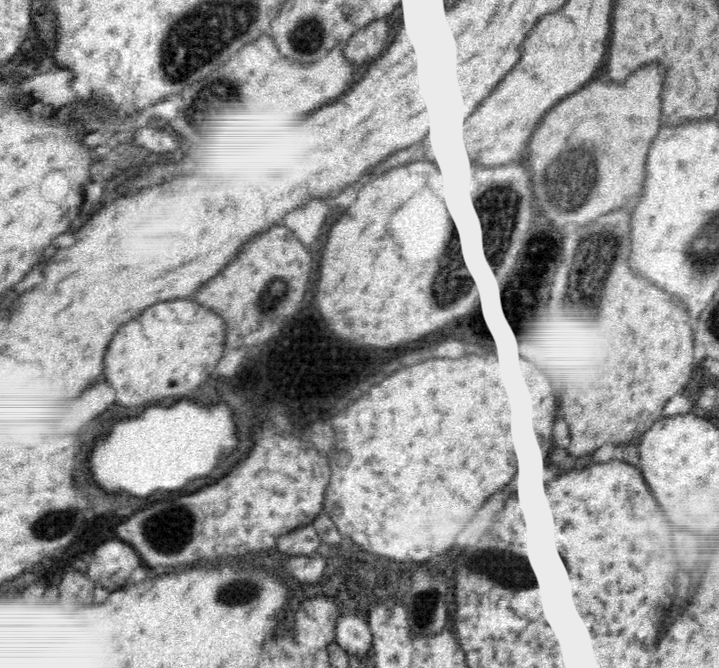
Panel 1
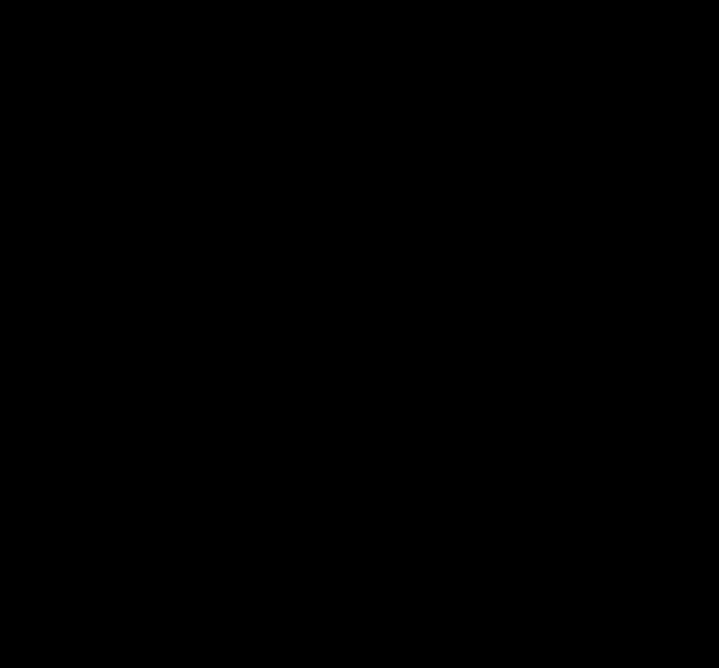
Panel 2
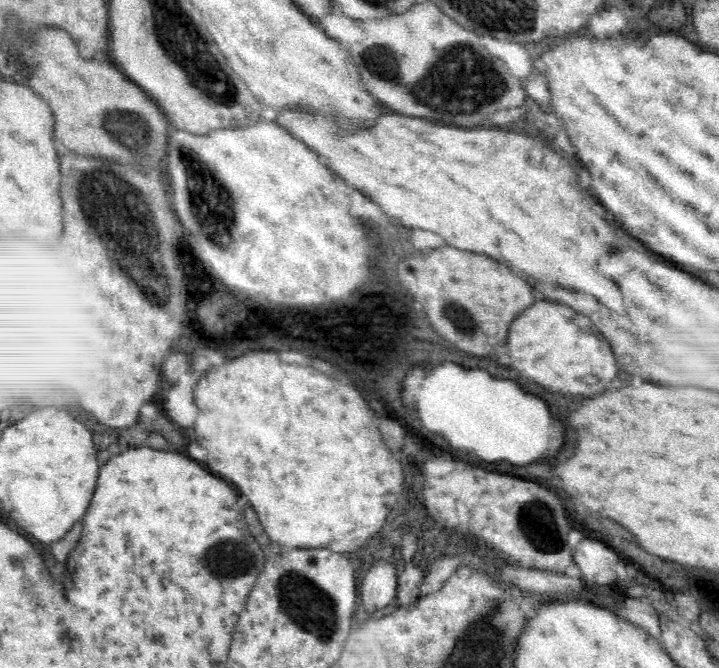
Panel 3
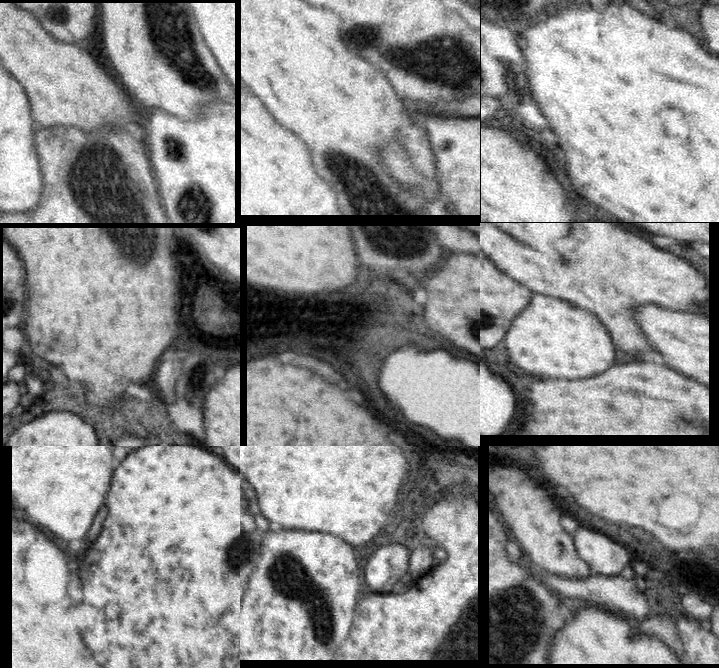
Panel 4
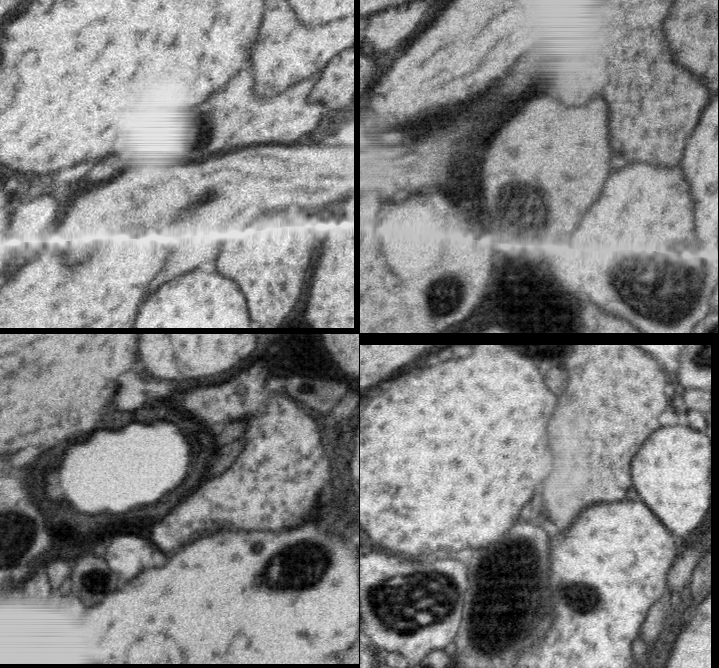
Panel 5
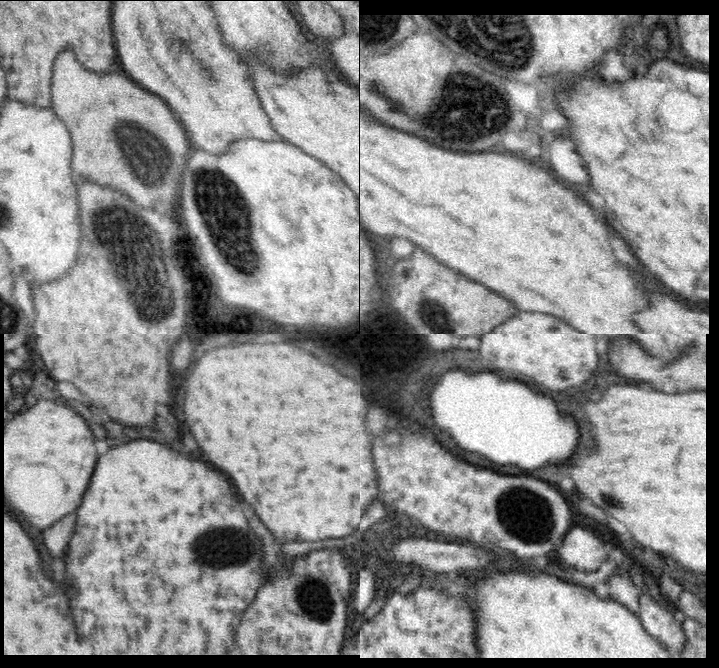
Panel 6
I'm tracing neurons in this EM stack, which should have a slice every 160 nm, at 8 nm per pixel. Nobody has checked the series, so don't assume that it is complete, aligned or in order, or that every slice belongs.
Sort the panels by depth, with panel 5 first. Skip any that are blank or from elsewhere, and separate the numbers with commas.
5, 1, 6, 3, 4

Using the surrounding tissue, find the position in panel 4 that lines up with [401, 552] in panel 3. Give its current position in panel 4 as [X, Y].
[399, 544]

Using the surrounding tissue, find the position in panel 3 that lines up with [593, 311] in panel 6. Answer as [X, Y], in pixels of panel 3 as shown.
[603, 297]

